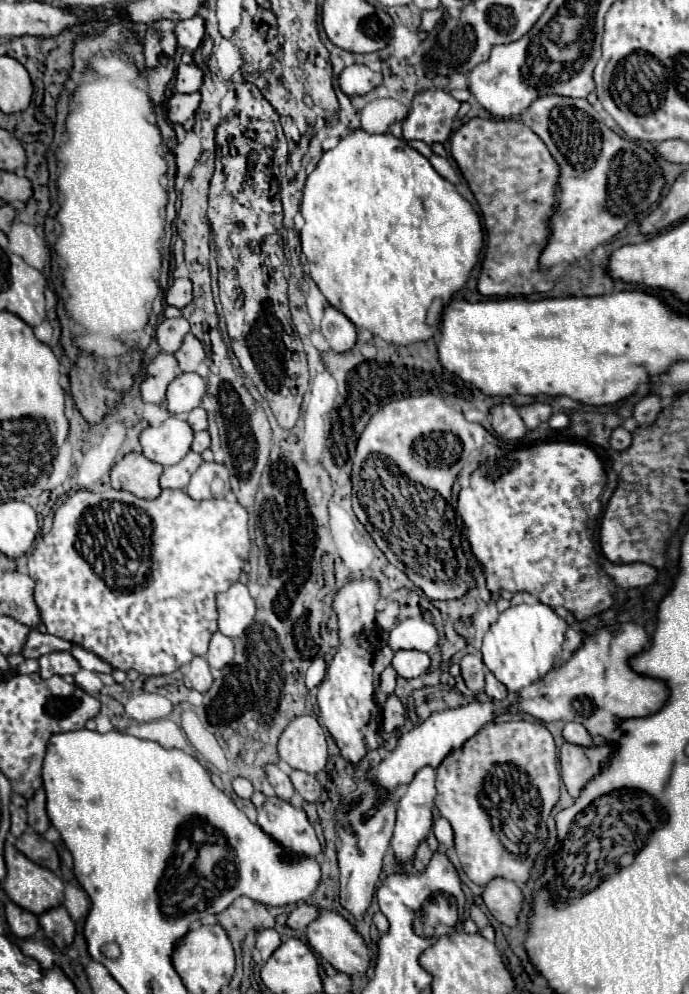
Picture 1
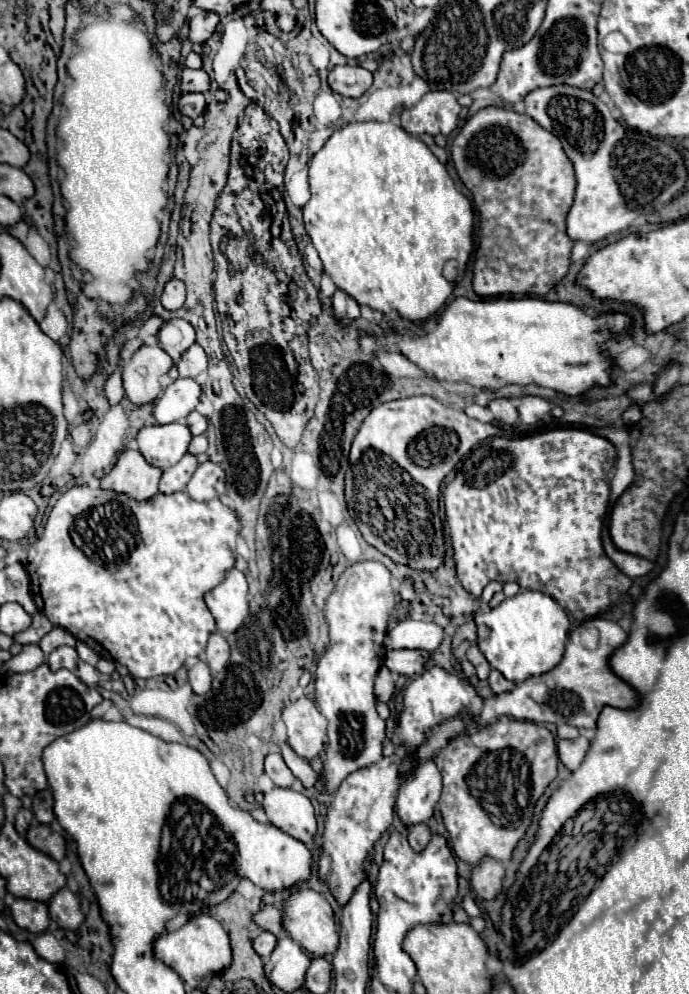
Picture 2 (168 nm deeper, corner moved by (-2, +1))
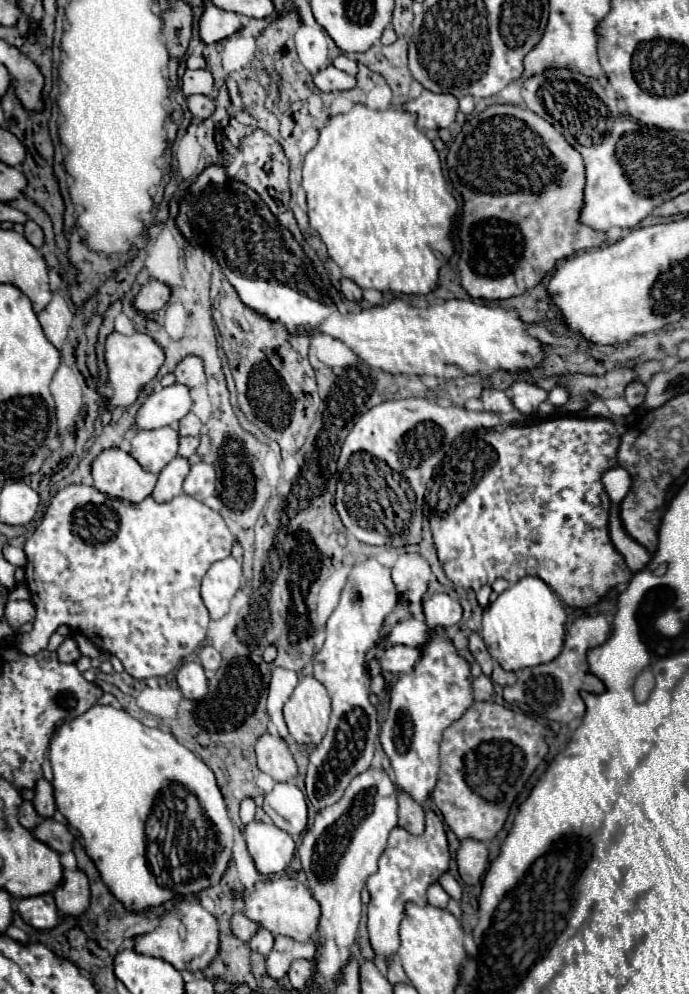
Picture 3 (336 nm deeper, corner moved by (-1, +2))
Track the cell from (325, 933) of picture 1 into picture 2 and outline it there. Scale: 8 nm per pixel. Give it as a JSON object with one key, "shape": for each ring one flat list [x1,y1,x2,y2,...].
{"shape":[[313,890,295,892,283,904,283,912,285,912,283,926,291,934,291,938,297,944,301,944,301,948,305,948,313,956,335,954,335,950,339,948,339,928,333,922,333,908,329,906,329,902,321,894,317,894]]}

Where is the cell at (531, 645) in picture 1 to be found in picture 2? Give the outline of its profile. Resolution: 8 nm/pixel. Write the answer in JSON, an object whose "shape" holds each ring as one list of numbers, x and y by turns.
{"shape":[[533,590,519,592,489,612,477,612,475,624,479,630,479,650,491,668,517,684,529,676,545,674,561,662,571,628,567,612,551,596]]}

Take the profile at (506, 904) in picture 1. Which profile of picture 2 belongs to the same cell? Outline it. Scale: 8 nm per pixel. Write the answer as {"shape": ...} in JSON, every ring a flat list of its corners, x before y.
{"shape":[[485,858,479,866,473,868,471,886,477,894,477,898,493,902,503,890,503,878,505,878,503,864,495,862,491,858]]}

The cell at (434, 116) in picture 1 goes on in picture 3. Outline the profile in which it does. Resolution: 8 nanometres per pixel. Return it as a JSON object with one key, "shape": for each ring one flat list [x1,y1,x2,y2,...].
{"shape":[[428,89,420,93,420,97,408,101,404,105,406,111,418,115,418,127,420,129,442,129,454,123,458,101,450,93,436,95]]}

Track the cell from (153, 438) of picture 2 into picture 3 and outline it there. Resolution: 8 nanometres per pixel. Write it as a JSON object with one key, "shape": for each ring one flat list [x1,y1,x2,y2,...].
{"shape":[[172,427,138,431,132,439,130,455,142,469,158,475,178,455,178,439,180,435]]}

